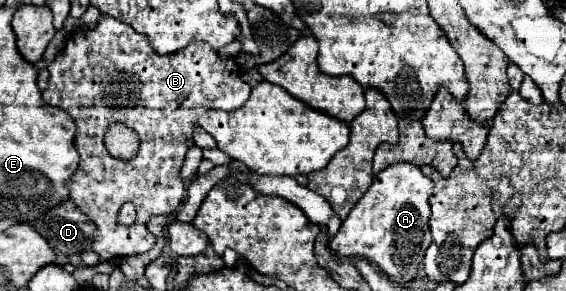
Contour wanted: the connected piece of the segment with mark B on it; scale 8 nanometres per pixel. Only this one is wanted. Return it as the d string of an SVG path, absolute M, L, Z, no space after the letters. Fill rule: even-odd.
M100 16L96 28L82 26L68 36L64 50L58 52L54 62L48 66L48 72L50 80L48 88L42 92L42 100L50 106L66 110L76 124L76 150L80 154L80 164L68 182L68 190L70 200L96 226L92 250L100 256L100 262L148 252L156 244L156 238L146 230L146 220L156 214L176 212L180 202L184 200L186 188L184 182L180 182L180 168L192 144L196 110L236 110L250 96L250 86L240 78L240 66L234 58L222 62L206 42L192 42L176 54L162 56L152 48L148 38L132 30L132 26L120 20L116 22L116 18L112 16ZM112 120L118 120L128 128L134 128L140 136L140 152L130 162L114 160L104 146L104 132ZM126 202L132 202L136 206L136 222L132 226L118 224L120 206Z

